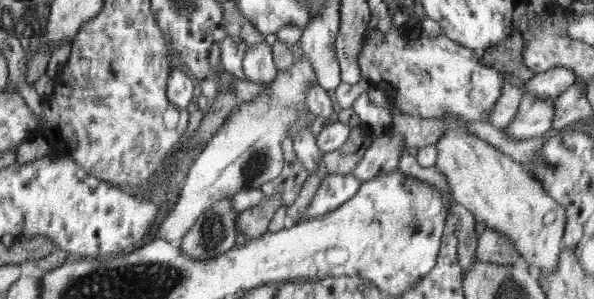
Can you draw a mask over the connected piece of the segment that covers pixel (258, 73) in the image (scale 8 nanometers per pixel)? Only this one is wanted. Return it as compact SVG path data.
M271 40L262 41L246 49L243 72L248 81L266 84L278 76L279 71L274 64L271 44Z

